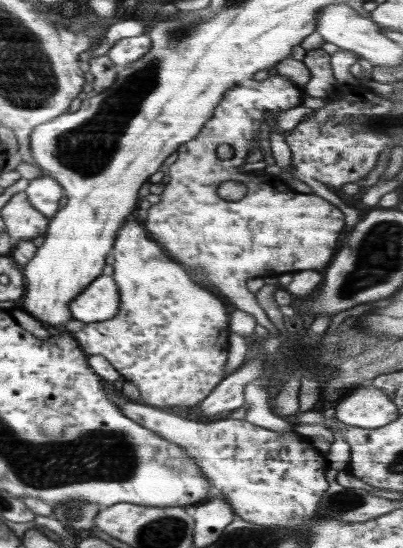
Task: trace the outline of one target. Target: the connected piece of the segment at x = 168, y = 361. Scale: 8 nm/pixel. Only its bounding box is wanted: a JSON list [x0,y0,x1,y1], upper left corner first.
[73,221,232,408]

